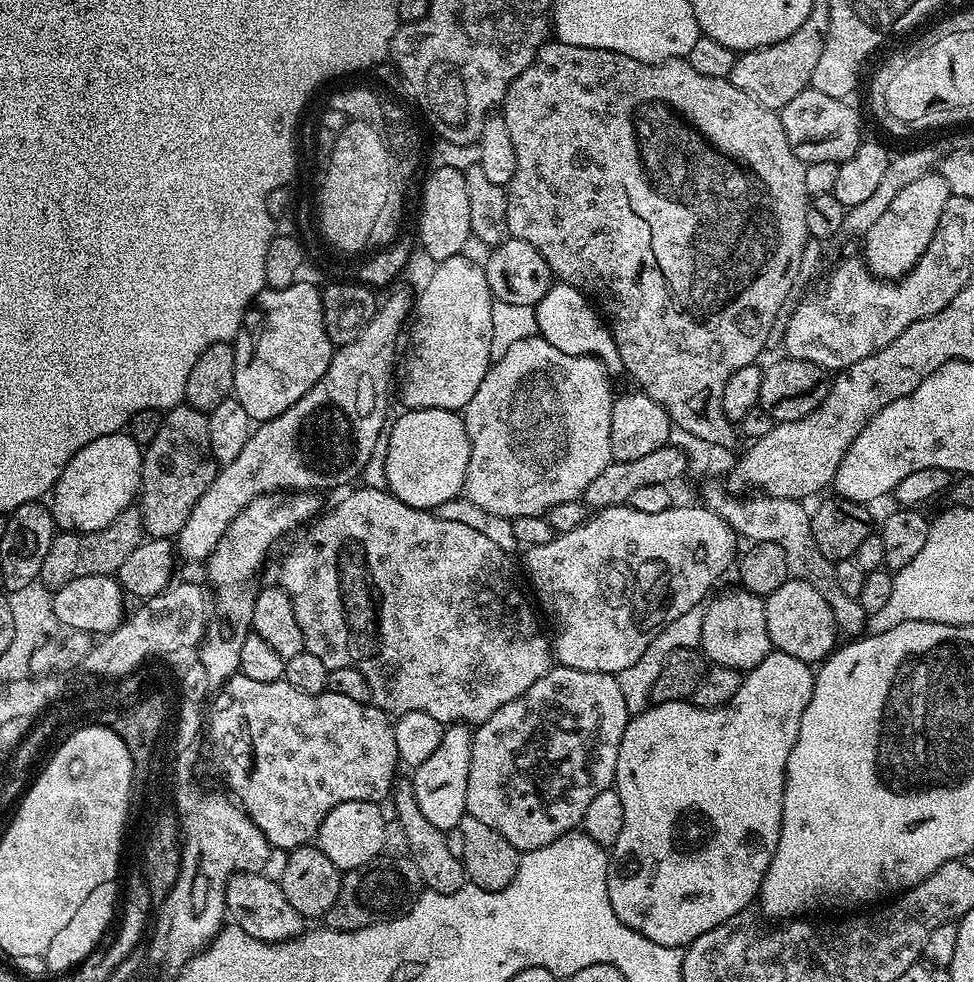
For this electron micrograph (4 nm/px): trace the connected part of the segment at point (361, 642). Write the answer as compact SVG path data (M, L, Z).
M383 487L355 488L351 489L353 492L349 496L342 497L328 513L325 511L311 525L313 528L297 542L296 549L280 564L278 584L286 590L294 606L294 618L298 618L298 626L302 630L304 651L320 658L328 669L342 666L356 668L358 674L362 674L362 678L370 682L372 703L393 717L406 714L410 710L422 710L438 718L438 722L445 726L461 722L469 726L478 726L486 722L486 718L490 718L494 710L526 694L526 690L530 690L530 686L538 682L538 678L542 678L554 667L553 641L549 637L548 640L544 637L544 632L540 629L523 590L516 588L516 576L512 573L513 557L473 527L438 518L432 510L406 506L406 502L402 502Z

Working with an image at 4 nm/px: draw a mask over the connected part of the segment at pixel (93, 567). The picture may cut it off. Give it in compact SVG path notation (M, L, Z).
M133 506L122 510L110 526L102 526L102 530L93 532L61 531L53 538L50 550L42 562L39 583L45 584L48 590L66 586L66 582L74 582L74 578L90 578L91 576L111 576L119 570L122 562L134 554L138 545L146 539L144 523L139 507Z

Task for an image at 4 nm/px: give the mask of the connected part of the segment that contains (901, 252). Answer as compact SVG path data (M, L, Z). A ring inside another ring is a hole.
M936 170L900 190L883 215L879 216L878 222L862 237L862 259L868 269L881 280L898 280L906 276L920 261L922 254L926 254L926 246L930 246L930 238L934 238L934 230L938 230L942 210L946 210L946 202L950 197L952 191L946 178Z

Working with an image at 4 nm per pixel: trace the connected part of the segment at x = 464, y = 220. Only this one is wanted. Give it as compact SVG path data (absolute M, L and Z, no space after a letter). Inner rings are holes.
M444 164L441 166L441 168L434 169L433 172L430 173L429 176L424 180L424 193L422 193L420 196L420 240L418 236L419 247L420 244L422 247L424 247L425 254L432 259L432 262L439 262L441 260L445 260L446 258L450 258L451 256L461 255L461 253L467 249L464 247L467 246L468 240L471 241L472 239L472 227L470 226L470 201L468 195L466 195L466 178L464 177L463 171L461 171L459 167L456 169L451 168L451 166L448 164Z

